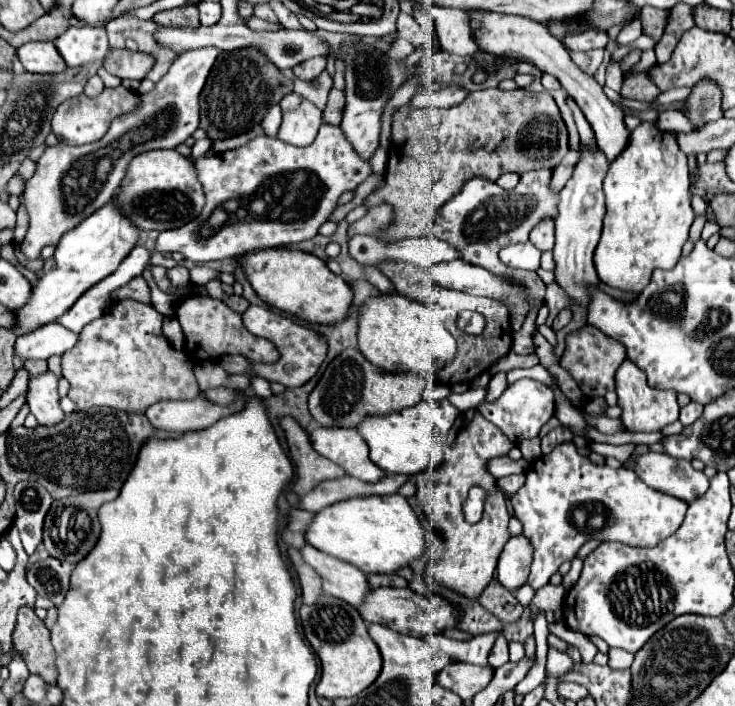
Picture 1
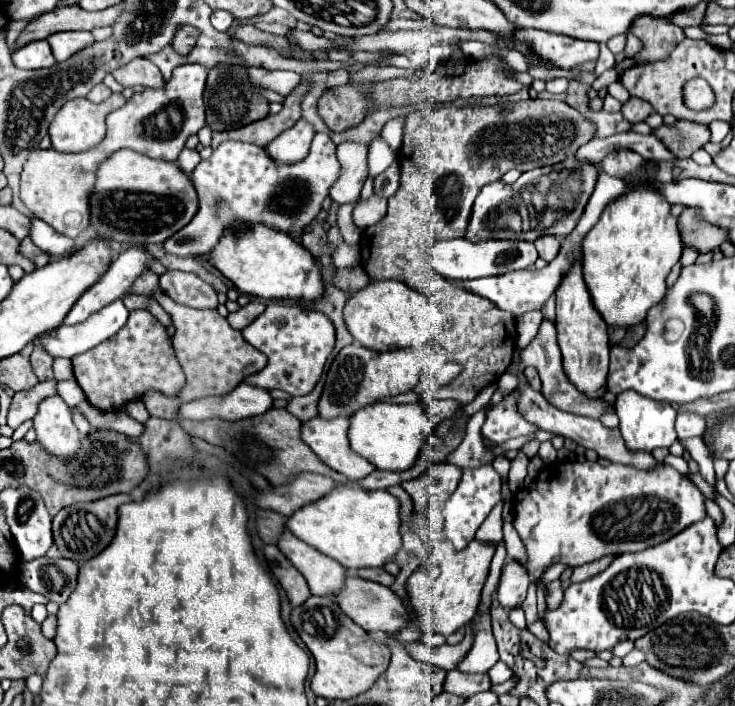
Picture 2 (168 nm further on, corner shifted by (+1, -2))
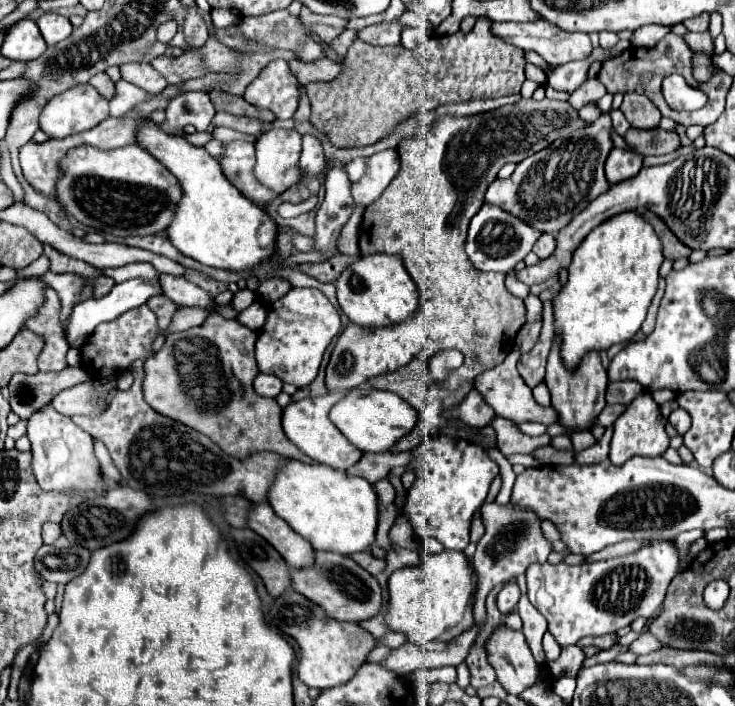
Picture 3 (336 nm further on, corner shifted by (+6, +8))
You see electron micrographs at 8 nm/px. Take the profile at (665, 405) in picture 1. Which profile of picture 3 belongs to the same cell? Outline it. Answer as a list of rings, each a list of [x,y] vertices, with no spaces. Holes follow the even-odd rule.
[[[641,391],[623,411],[623,415],[615,421],[615,431],[611,439],[611,451],[609,459],[615,465],[623,465],[629,457],[641,455],[641,457],[657,457],[669,447],[669,435],[665,431],[667,419],[661,415],[661,405],[651,397],[649,391]]]

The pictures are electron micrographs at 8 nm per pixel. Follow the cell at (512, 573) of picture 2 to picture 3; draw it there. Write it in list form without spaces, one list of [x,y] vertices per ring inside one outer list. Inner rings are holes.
[[[507,581],[507,583],[503,585],[503,589],[499,591],[499,595],[497,595],[497,607],[499,607],[499,611],[501,611],[503,615],[515,611],[519,597],[521,597],[519,585],[517,585],[515,581]]]

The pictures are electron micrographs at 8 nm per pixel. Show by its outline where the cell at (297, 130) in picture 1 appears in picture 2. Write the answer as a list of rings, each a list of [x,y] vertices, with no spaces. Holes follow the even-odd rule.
[[[300,119],[294,127],[286,129],[282,135],[278,135],[266,147],[266,153],[278,163],[298,163],[308,155],[312,137],[314,137],[312,125]]]

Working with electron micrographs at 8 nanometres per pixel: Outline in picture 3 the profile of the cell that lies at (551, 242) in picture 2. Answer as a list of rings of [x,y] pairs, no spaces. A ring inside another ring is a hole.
[[[543,233],[537,239],[537,243],[533,245],[533,253],[537,253],[537,257],[541,257],[541,259],[549,257],[553,253],[553,249],[555,249],[555,237],[549,233]]]

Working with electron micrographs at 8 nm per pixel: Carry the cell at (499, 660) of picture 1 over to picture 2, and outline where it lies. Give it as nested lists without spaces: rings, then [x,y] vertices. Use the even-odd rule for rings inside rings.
[[[490,611],[474,615],[472,631],[474,631],[474,643],[456,669],[464,673],[486,673],[498,661],[498,647],[492,635]]]

